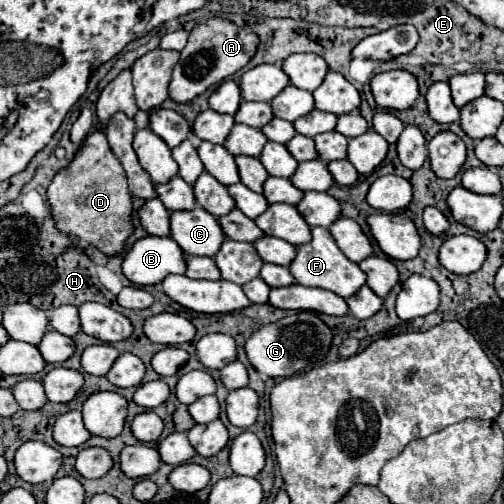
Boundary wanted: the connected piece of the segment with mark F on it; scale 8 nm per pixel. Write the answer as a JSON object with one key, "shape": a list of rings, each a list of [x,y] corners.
{"shape":[[[312,227],[312,235],[314,239],[306,245],[298,247],[298,255],[290,265],[290,271],[296,279],[296,283],[304,285],[304,287],[320,287],[326,291],[332,291],[344,299],[352,297],[362,285],[366,285],[366,273],[352,261],[348,261],[348,257],[338,249],[332,233],[324,227]]]}

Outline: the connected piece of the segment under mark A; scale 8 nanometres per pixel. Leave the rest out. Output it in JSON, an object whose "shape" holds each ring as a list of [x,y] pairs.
{"shape":[[[214,17],[204,25],[198,25],[190,31],[188,45],[180,53],[180,61],[174,67],[170,81],[170,101],[174,103],[190,103],[194,97],[202,95],[212,85],[220,85],[226,77],[240,71],[256,53],[258,37],[244,27],[234,25],[232,21]]]}

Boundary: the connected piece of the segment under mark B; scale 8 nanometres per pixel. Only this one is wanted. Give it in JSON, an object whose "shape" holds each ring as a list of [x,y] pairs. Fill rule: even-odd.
{"shape":[[[148,235],[124,255],[122,271],[136,285],[156,285],[172,273],[186,273],[186,253],[170,237]]]}

